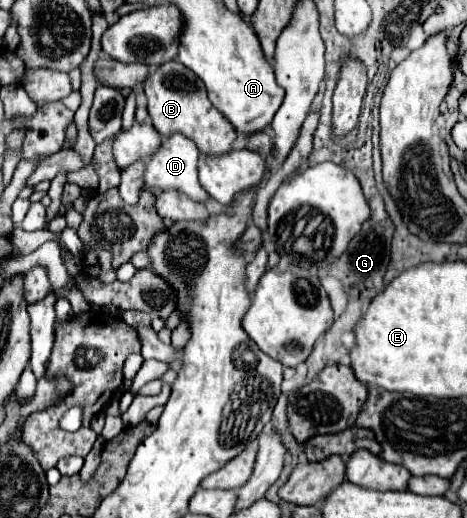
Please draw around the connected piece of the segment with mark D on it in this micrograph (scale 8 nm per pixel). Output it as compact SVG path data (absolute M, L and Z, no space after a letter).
M171 135L171 137L163 139L161 149L147 163L145 185L149 189L159 189L159 191L175 189L175 191L187 195L189 199L193 199L197 203L205 203L209 199L209 195L207 195L205 189L201 189L201 183L197 179L197 161L199 161L199 155L201 153L199 153L197 145L193 141L189 141L187 137L183 137L183 135Z

